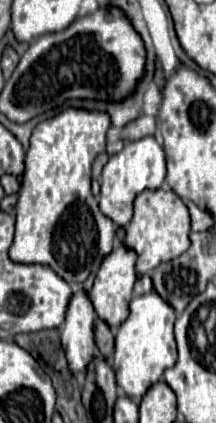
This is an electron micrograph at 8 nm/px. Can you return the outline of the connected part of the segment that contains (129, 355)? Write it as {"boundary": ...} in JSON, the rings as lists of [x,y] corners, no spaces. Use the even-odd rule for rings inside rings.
{"boundary":[[[156,291],[132,297],[130,315],[116,331],[116,349],[114,349],[114,371],[116,383],[124,393],[140,403],[142,395],[162,379],[164,371],[176,363],[176,341],[174,341],[174,321],[176,311],[170,303],[164,303]]]}

